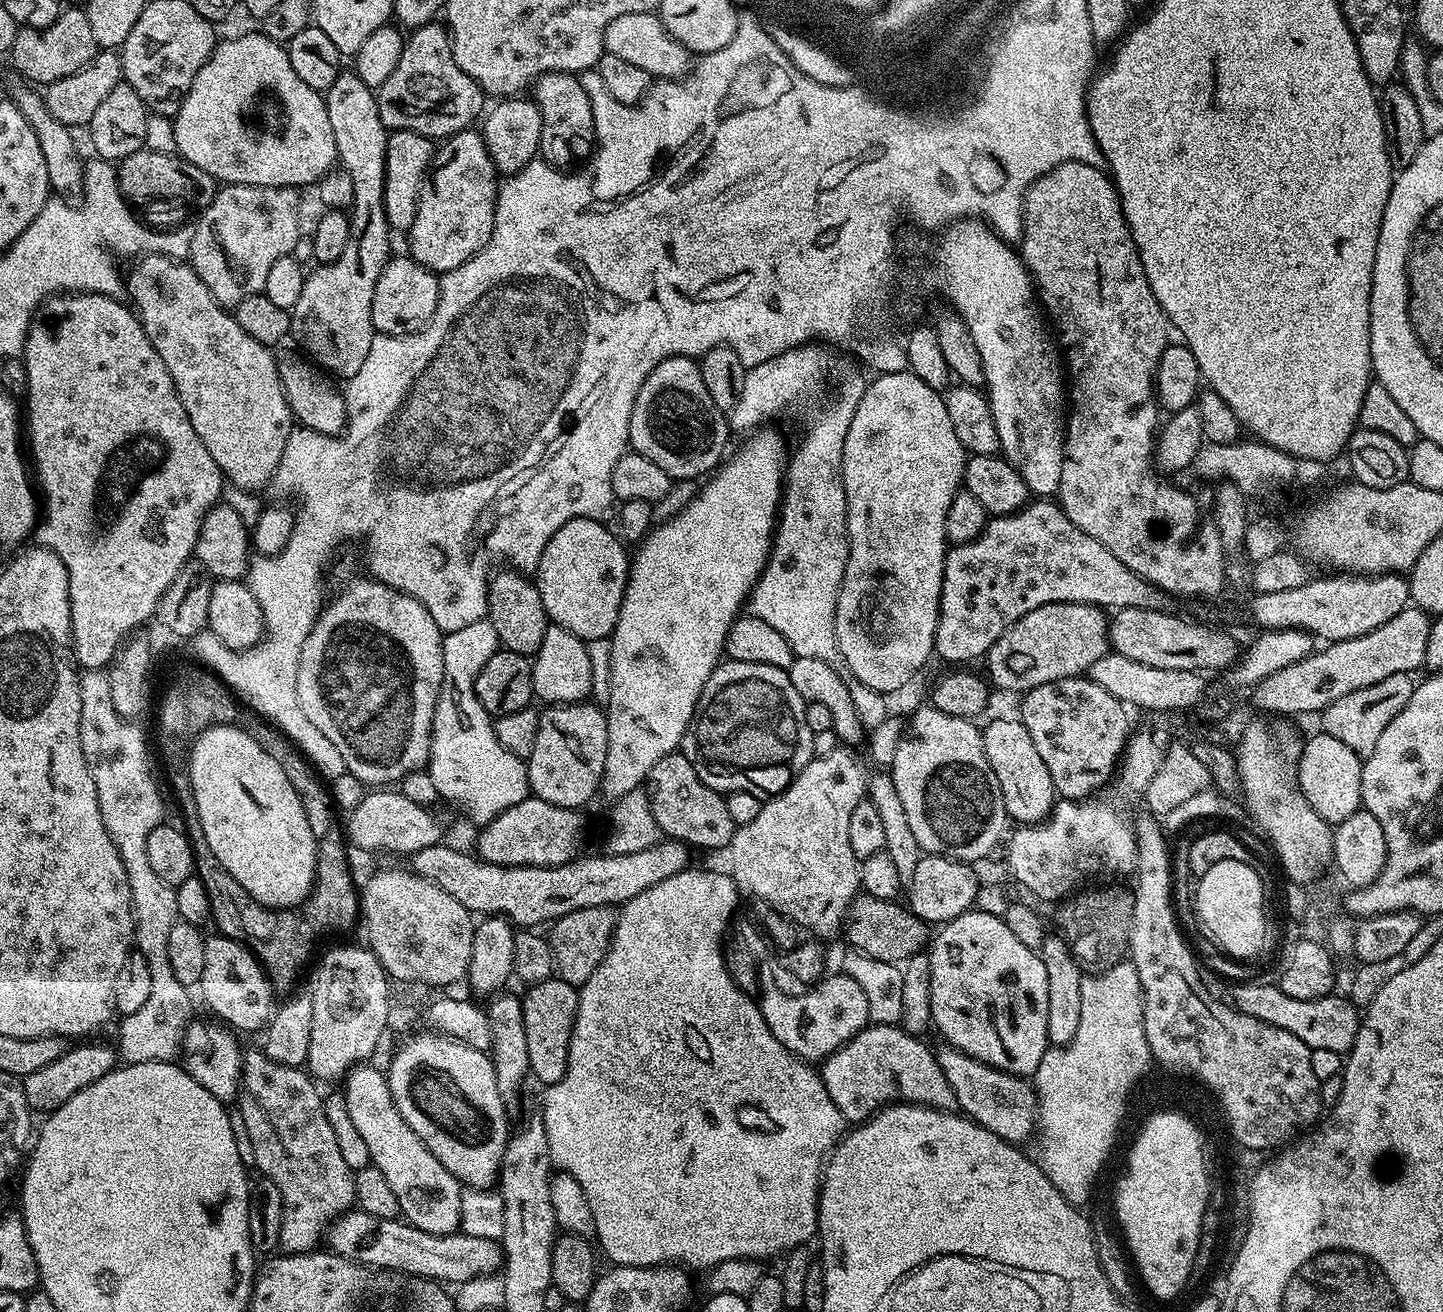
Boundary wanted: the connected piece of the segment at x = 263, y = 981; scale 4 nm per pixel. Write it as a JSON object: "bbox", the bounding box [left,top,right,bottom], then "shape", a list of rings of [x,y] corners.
{"bbox":[198,935,274,1033],"shape":[[[209,935],[204,945],[206,955],[198,991],[204,995],[205,1002],[221,1016],[219,1019],[229,1029],[237,1033],[256,1031],[259,1033],[271,1020],[274,1011],[274,1003],[272,1004],[274,989],[268,975],[264,973],[264,967],[245,944],[230,936]]]}

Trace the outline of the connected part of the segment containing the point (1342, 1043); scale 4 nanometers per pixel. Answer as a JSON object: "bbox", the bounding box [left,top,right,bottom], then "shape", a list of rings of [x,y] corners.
{"bbox":[1227,982,1361,1054],"shape":[[[1259,982],[1231,985],[1227,999],[1233,1008],[1242,1014],[1250,1014],[1250,1018],[1258,1018],[1275,1028],[1290,1030],[1294,1038],[1302,1038],[1310,1049],[1334,1050],[1341,1054],[1352,1051],[1356,1035],[1360,1029],[1361,1013],[1351,999],[1344,1000],[1337,994],[1329,994],[1322,998],[1290,998],[1290,994],[1282,994],[1282,990],[1275,983],[1258,984]]]}

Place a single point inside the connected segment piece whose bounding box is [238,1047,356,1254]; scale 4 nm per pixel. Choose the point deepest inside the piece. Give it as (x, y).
(283, 1113)

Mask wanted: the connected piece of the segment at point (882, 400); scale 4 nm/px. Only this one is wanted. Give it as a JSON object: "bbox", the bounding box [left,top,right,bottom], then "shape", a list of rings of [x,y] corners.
{"bbox":[836,372,966,694],"shape":[[[886,372],[875,377],[872,385],[864,388],[862,398],[854,410],[854,418],[850,418],[850,430],[846,430],[846,442],[842,446],[842,482],[846,490],[846,510],[848,511],[848,561],[846,574],[842,578],[842,586],[838,594],[836,607],[836,637],[842,650],[844,667],[852,671],[858,682],[866,682],[870,690],[881,694],[896,692],[904,688],[924,668],[928,659],[933,659],[936,647],[936,623],[940,617],[940,595],[942,594],[942,578],[944,577],[944,557],[946,555],[946,510],[950,510],[950,502],[956,493],[961,491],[964,483],[964,465],[966,453],[962,442],[958,442],[958,434],[954,434],[954,426],[950,423],[950,413],[946,410],[943,395],[936,392],[922,378],[912,372]]]}

